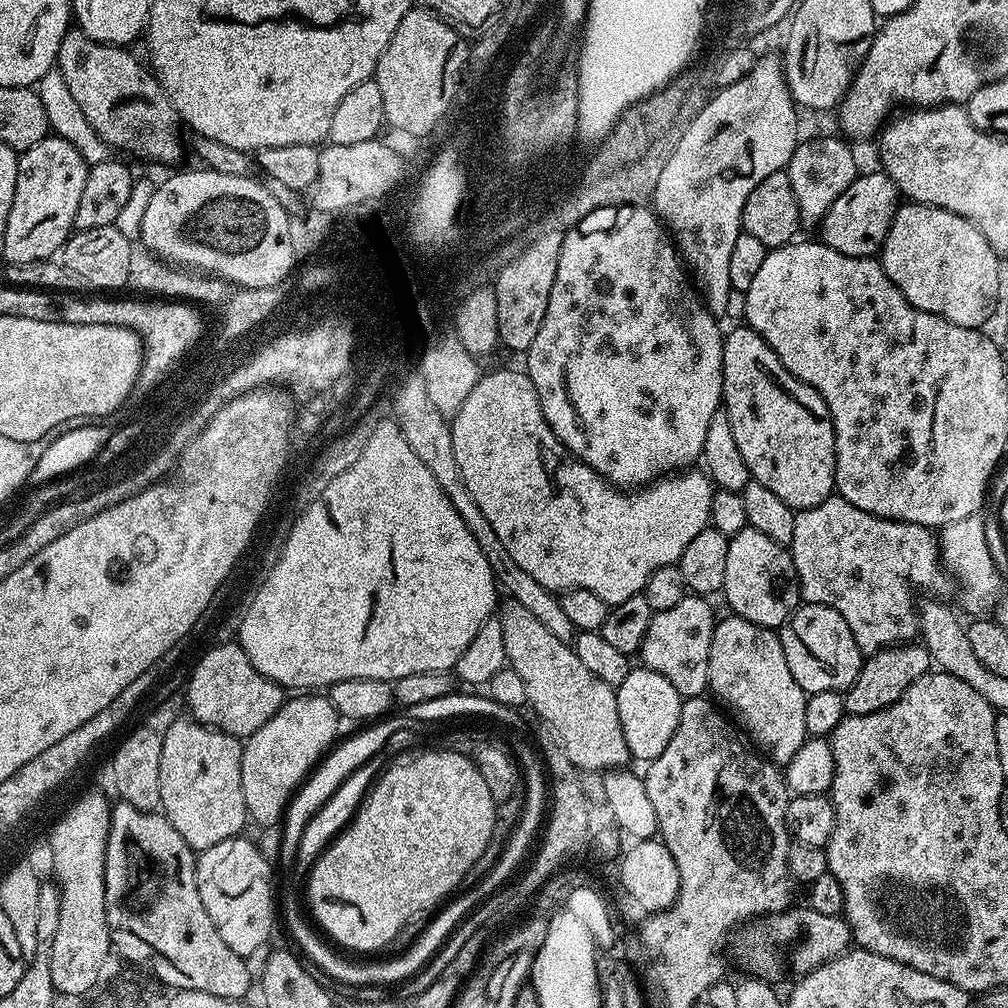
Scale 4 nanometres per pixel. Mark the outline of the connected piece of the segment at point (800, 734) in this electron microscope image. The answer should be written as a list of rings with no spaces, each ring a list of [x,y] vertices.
[[[728,614],[725,620],[724,617],[717,619],[714,638],[710,638],[708,686],[711,695],[731,713],[735,723],[761,744],[759,747],[773,764],[788,765],[790,758],[794,758],[809,739],[806,730],[808,696],[802,686],[794,682],[786,654],[782,654],[782,642],[773,629],[746,622],[735,614]]]

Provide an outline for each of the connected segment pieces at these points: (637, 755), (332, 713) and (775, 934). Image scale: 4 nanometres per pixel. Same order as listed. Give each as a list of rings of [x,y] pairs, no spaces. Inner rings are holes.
[[[643,666],[633,667],[626,674],[626,682],[622,682],[616,688],[616,701],[618,702],[618,718],[622,718],[622,734],[626,734],[626,746],[628,755],[633,761],[644,760],[650,762],[666,750],[666,742],[674,738],[674,730],[678,730],[678,718],[680,717],[680,705],[682,697],[670,682],[662,674]]]
[[[296,694],[285,699],[284,705],[252,736],[243,741],[242,747],[242,794],[248,807],[248,814],[253,824],[261,826],[279,825],[294,793],[303,785],[306,777],[317,767],[318,761],[333,747],[337,739],[336,731],[342,725],[334,706],[324,694]]]
[[[807,906],[796,907],[789,907],[783,912],[777,912],[774,916],[757,918],[743,925],[735,933],[734,939],[730,944],[731,953],[733,950],[737,957],[737,962],[742,967],[749,968],[752,971],[749,973],[753,977],[776,982],[776,979],[783,972],[793,972],[793,977],[799,978],[805,976],[808,972],[812,972],[818,966],[830,962],[835,956],[840,956],[842,953],[849,951],[850,945],[853,943],[852,931],[843,915],[831,916],[830,914],[818,914],[818,910]]]

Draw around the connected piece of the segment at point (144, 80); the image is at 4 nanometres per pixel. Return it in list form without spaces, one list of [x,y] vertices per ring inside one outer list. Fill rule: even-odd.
[[[79,26],[69,27],[56,55],[59,69],[71,97],[85,115],[93,132],[112,150],[125,148],[156,164],[176,164],[184,156],[180,137],[181,121],[155,75],[131,56],[129,49],[114,44],[100,44]]]

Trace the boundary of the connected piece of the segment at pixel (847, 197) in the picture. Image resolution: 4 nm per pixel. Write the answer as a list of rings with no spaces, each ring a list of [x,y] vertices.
[[[882,170],[857,175],[856,181],[838,198],[834,198],[834,206],[826,210],[818,231],[821,232],[823,243],[829,244],[838,254],[847,256],[875,257],[884,246],[884,239],[890,228],[898,207],[896,183]]]

